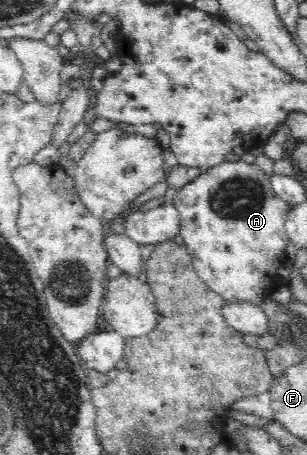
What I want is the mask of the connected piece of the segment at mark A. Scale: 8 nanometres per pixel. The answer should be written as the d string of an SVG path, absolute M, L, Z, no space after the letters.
M241 160L223 161L217 166L209 167L178 189L172 202L181 218L180 235L184 239L187 252L192 256L193 266L199 278L207 283L211 290L229 303L247 301L261 305L275 288L281 286L283 277L271 276L279 276L277 270L285 264L291 264L285 255L285 248L290 242L285 223L291 207L275 194L270 175L257 166L257 163L246 164Z

